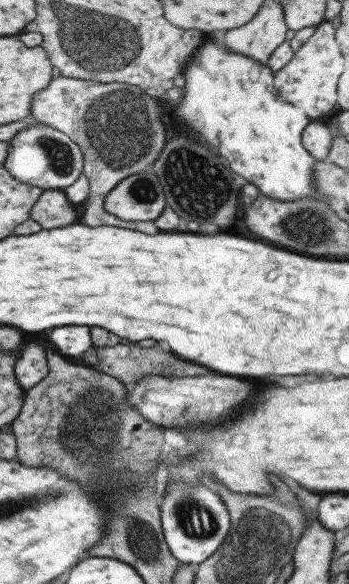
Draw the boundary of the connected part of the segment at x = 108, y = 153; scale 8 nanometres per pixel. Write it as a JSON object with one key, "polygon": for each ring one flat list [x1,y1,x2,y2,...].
{"polygon":[[64,76,54,77,48,82,46,87,40,89,39,92,34,93,33,98,31,99,30,104,30,115,37,121,38,124,44,124,52,129,56,129,56,131,60,131,65,133,78,147,83,155,83,168,81,174,86,177,89,183,89,192,87,193,87,199,84,201,84,213,82,213,82,219,79,222,82,225,86,225,86,227,99,227,99,226,113,226,121,229,134,230,135,224,133,222,122,221,114,216,110,216,110,214,104,212,103,207,103,199,104,196,122,179,128,177,130,174,136,172,144,171,144,167,149,163,153,163,153,161,158,157,163,145,164,139,166,139,166,135,164,135,164,125,162,125,162,121,160,120,160,107,156,104,156,99,150,97,147,93,144,93,139,87,134,85,128,85,124,82,95,82,95,81,86,81,79,80]]}

